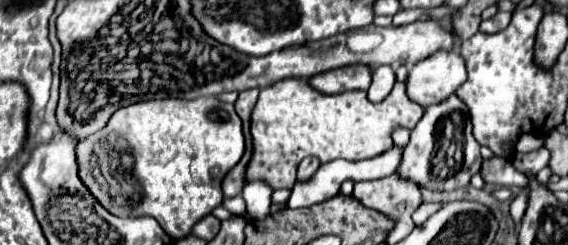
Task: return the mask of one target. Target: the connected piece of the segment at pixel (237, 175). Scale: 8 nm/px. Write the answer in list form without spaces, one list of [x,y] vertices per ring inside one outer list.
[[[243,157],[239,161],[239,165],[235,165],[227,177],[223,179],[223,193],[225,197],[235,197],[235,195],[241,195],[243,187],[245,187],[245,173],[247,173],[247,163],[249,163],[251,157]]]

